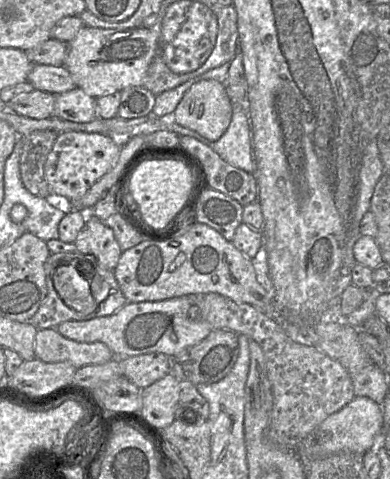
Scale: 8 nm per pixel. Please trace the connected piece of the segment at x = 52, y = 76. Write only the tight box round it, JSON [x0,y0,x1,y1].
[27,64,76,94]

